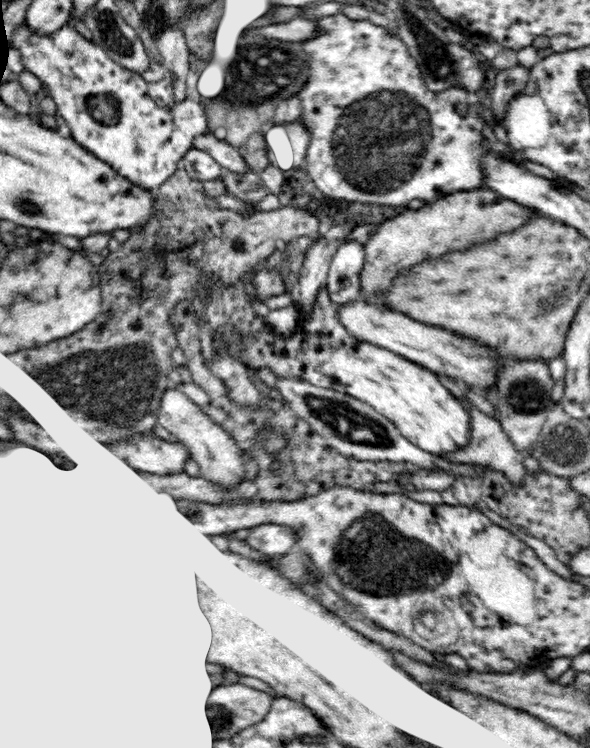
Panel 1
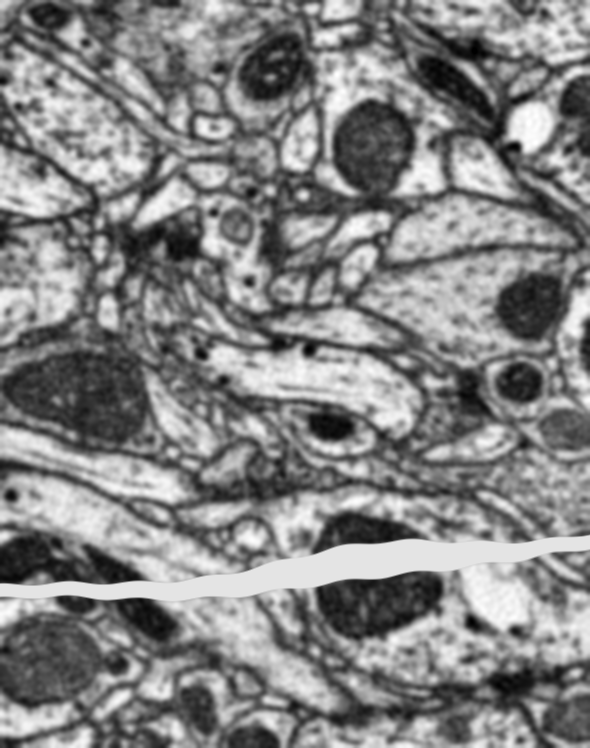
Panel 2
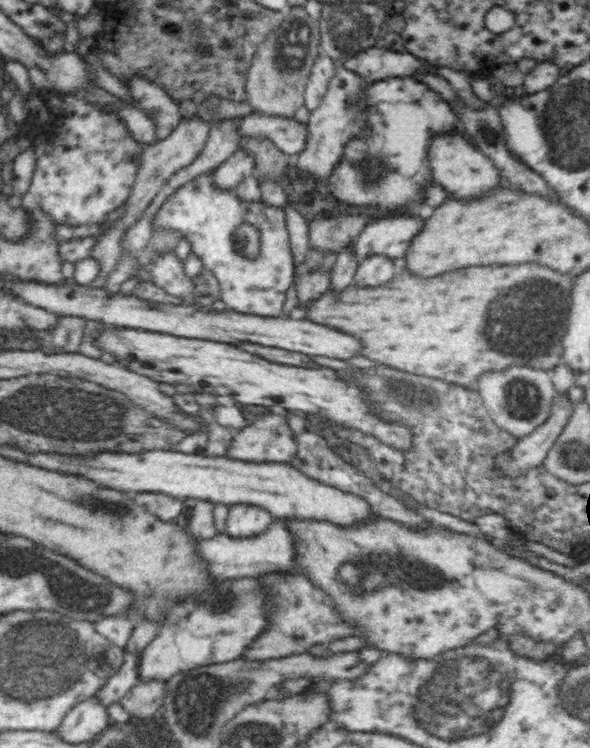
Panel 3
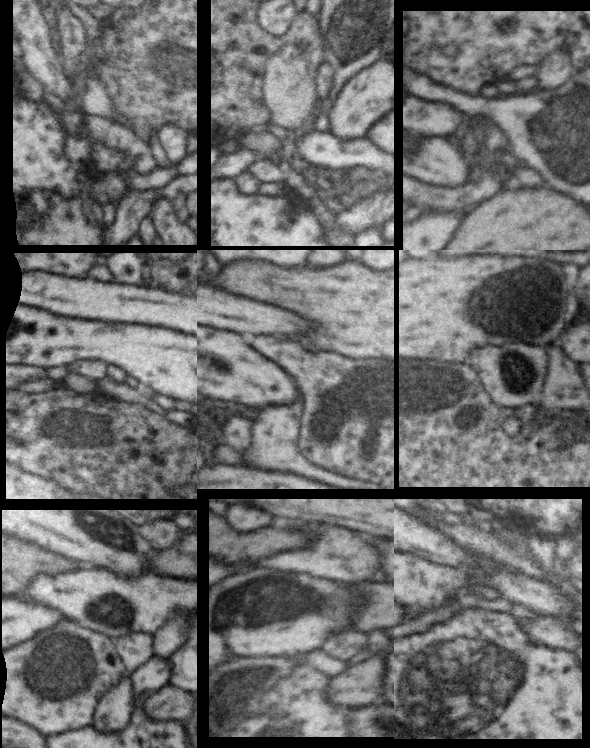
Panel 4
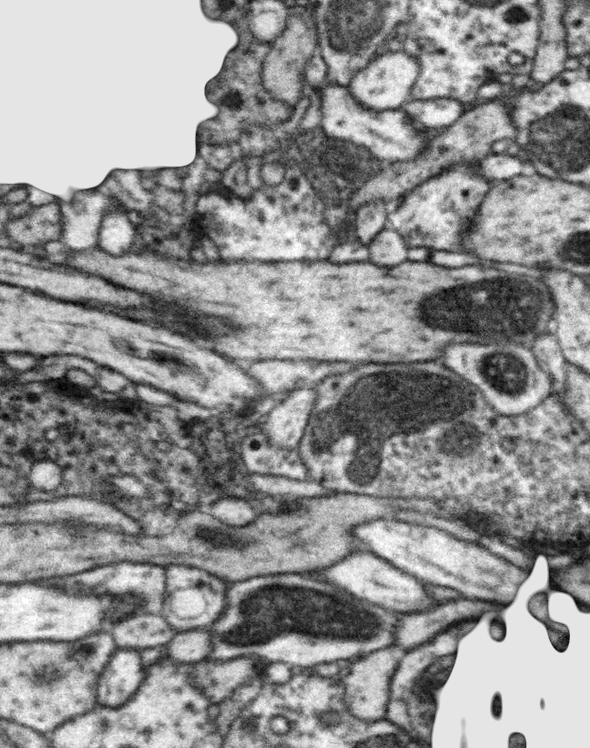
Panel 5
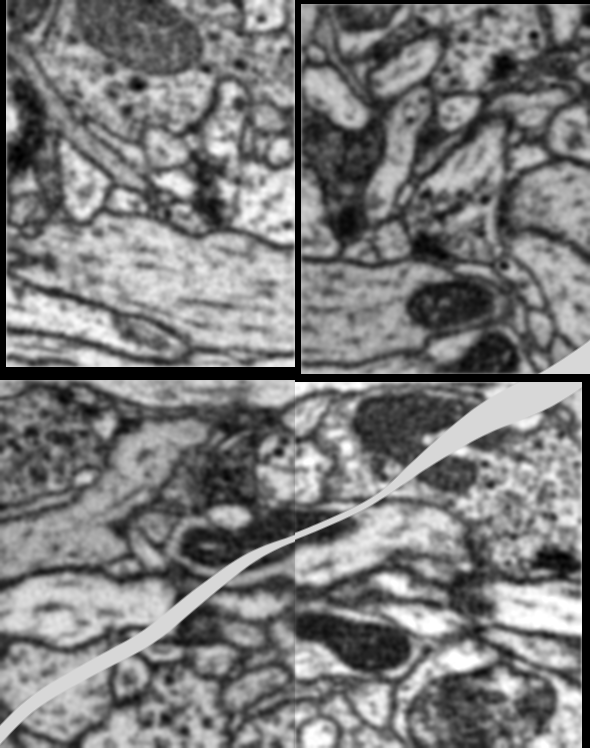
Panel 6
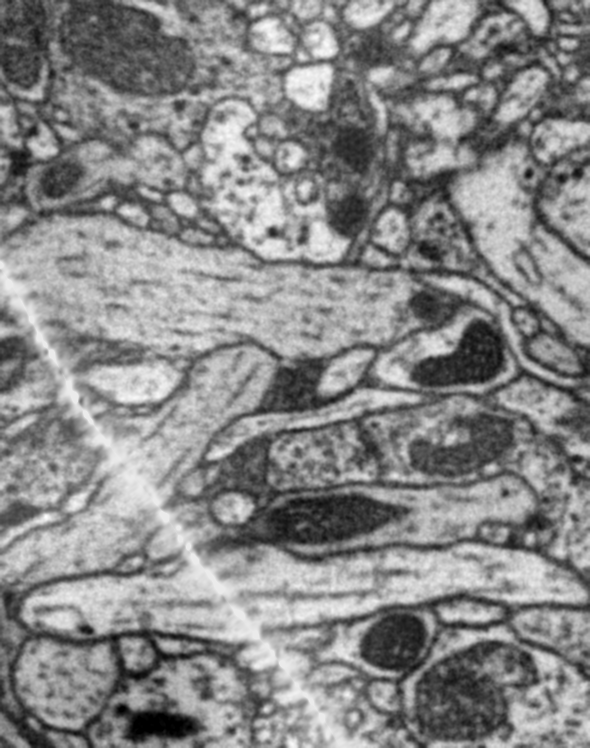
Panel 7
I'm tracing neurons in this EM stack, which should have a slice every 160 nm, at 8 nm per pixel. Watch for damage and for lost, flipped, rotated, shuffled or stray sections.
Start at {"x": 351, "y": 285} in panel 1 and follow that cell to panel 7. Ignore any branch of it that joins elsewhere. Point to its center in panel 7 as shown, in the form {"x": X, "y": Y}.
{"x": 392, "y": 228}

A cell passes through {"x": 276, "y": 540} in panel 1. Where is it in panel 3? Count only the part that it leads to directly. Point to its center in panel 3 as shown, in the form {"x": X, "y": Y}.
{"x": 242, "y": 520}

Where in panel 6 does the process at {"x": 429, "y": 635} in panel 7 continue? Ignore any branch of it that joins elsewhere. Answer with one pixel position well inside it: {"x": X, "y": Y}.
{"x": 315, "y": 638}

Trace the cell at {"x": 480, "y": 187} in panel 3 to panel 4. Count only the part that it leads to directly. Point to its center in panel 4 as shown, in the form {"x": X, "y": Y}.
{"x": 436, "y": 161}

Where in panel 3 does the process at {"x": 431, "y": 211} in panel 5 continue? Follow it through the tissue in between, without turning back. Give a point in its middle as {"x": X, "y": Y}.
{"x": 391, "y": 238}

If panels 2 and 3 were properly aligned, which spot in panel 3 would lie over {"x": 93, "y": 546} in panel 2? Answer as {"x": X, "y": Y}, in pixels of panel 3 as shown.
{"x": 84, "y": 544}

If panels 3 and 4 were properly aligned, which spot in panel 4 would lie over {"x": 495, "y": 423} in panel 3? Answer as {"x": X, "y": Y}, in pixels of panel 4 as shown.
{"x": 494, "y": 400}

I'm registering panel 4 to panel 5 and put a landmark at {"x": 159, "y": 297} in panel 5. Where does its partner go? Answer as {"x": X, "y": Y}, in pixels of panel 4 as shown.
{"x": 164, "y": 300}

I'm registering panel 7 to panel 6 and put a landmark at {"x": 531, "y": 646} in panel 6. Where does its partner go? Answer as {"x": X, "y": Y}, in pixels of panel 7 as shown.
{"x": 520, "y": 619}

